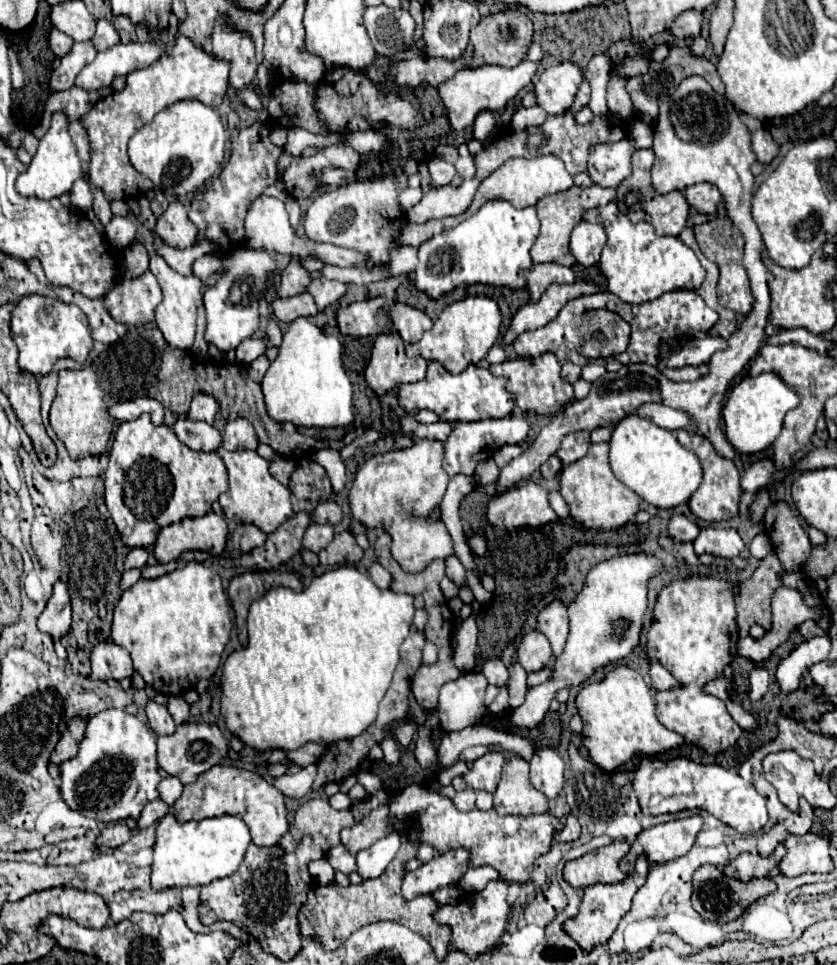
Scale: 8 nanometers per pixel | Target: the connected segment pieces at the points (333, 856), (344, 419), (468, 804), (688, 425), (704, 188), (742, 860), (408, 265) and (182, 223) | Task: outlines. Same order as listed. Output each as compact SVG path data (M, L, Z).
M342 843L328 853L328 861L330 861L330 865L332 865L336 871L342 871L342 873L346 873L346 875L350 875L350 873L356 871L356 855L350 853L348 847L342 845Z
M299 317L288 325L278 347L278 357L272 361L270 369L262 379L262 391L268 415L274 421L292 421L304 427L346 427L354 421L352 411L352 385L342 367L342 343L334 335L326 335L323 330L310 323L307 318Z
M466 787L452 799L452 803L456 805L458 811L470 811L474 809L474 803L476 803L476 791L472 787Z
M644 403L644 405L640 405L634 413L636 413L638 417L650 419L650 421L654 421L658 427L664 427L664 429L670 429L670 431L678 431L678 429L696 431L692 419L690 419L684 411L678 411L678 409L660 405L660 403Z
M698 183L686 189L686 201L700 213L712 213L722 201L722 193L712 183Z
M778 845L774 849L774 853L770 857L764 857L764 859L758 853L742 853L734 861L730 861L730 865L726 865L724 875L734 877L738 881L750 881L754 877L766 877L774 867L778 867L778 863L782 861L784 855L786 855L784 845Z
M402 245L400 249L392 251L392 261L388 263L392 277L402 273L412 273L416 265L418 265L418 247L412 245Z
M174 201L168 205L168 209L158 217L156 229L154 229L170 247L186 249L194 245L196 227L188 221L188 213L182 203Z

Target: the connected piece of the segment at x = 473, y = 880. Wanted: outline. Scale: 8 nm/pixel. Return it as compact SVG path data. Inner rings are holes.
M470 867L468 873L458 881L458 885L464 889L464 891L480 891L484 889L486 881L492 881L492 879L500 879L500 873L492 867Z

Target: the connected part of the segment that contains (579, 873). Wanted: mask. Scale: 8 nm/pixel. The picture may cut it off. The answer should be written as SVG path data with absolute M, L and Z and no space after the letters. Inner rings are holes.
M612 841L606 847L598 847L564 867L564 879L574 887L588 887L594 883L620 883L626 875L620 871L620 859L630 851L628 841Z

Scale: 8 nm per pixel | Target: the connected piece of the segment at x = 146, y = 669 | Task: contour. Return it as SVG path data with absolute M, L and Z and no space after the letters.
M191 561L186 567L166 573L164 577L152 581L140 579L128 591L124 591L118 605L114 607L114 623L110 639L130 653L134 669L158 693L182 695L188 689L194 689L196 681L210 679L216 673L222 661L224 647L230 641L230 631L232 631L230 607L228 597L222 589L220 575L210 571L203 563Z

